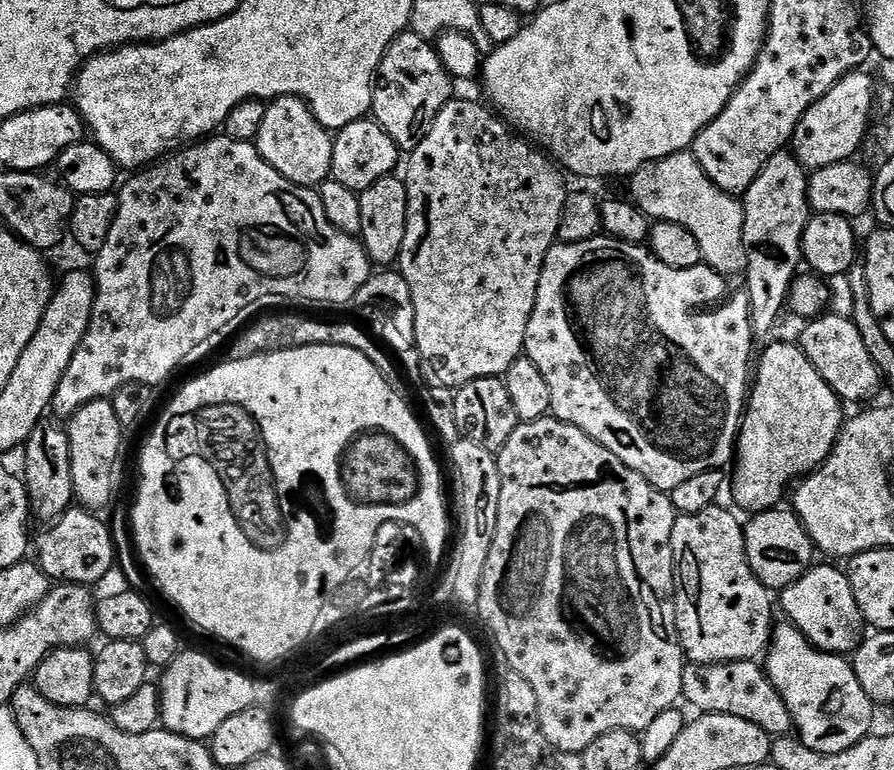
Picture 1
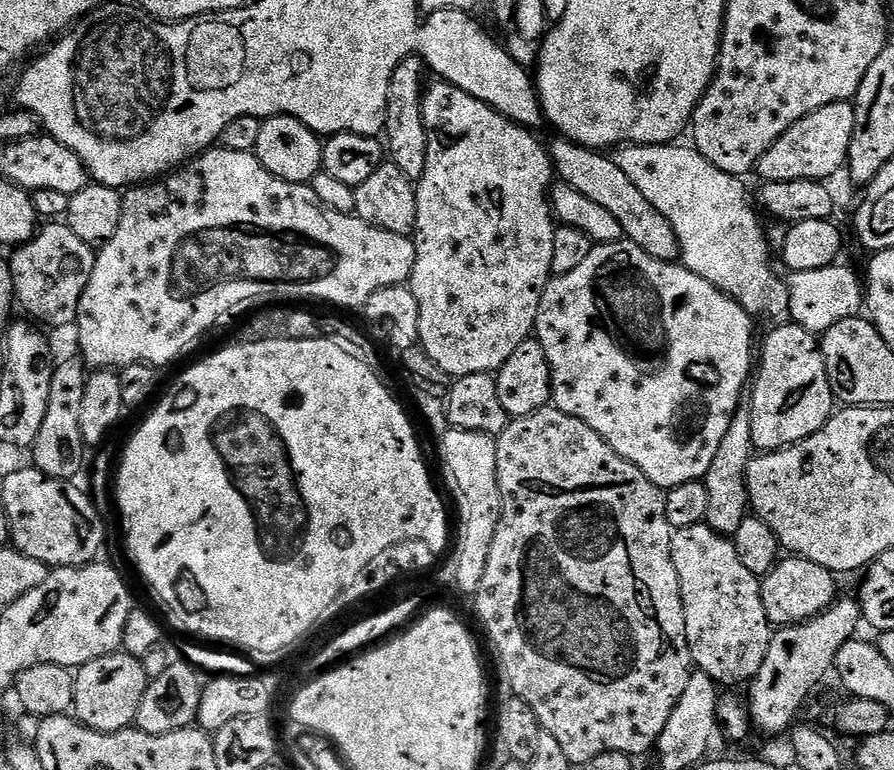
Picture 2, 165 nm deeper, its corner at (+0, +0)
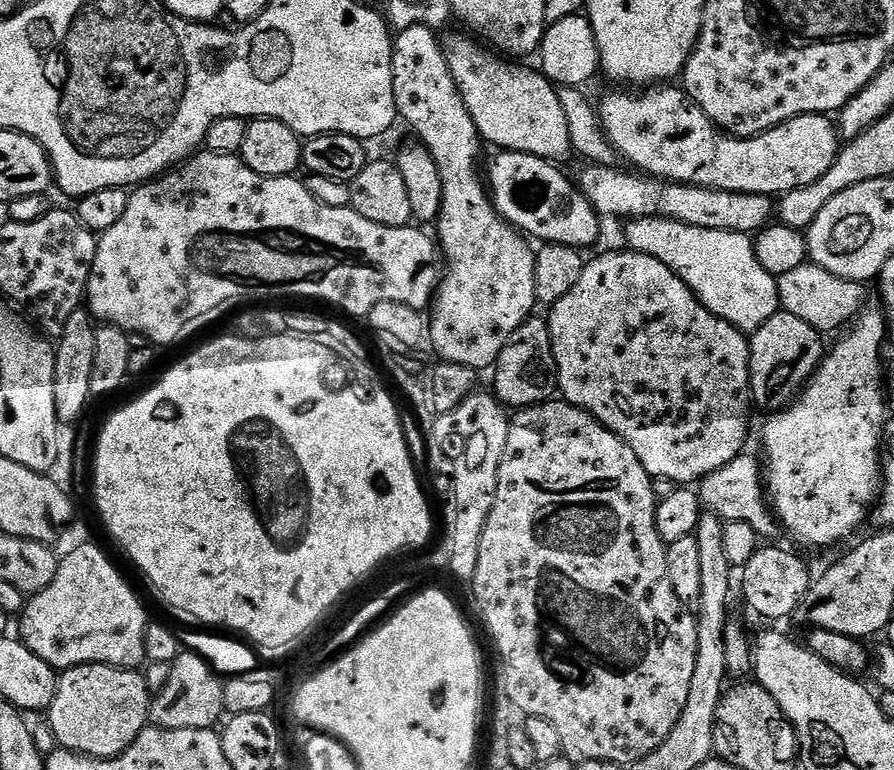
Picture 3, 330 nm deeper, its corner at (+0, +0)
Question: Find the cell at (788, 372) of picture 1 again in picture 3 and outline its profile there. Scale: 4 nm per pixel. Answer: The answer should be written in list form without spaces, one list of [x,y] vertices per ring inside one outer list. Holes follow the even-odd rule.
[[[779,311],[750,336],[750,358],[748,359],[748,372],[752,376],[750,385],[750,400],[753,405],[765,408],[765,413],[771,414],[787,407],[803,391],[804,385],[811,380],[820,367],[820,361],[826,355],[826,344],[823,344],[821,333],[814,330],[802,318],[794,318],[794,314],[786,311]]]

